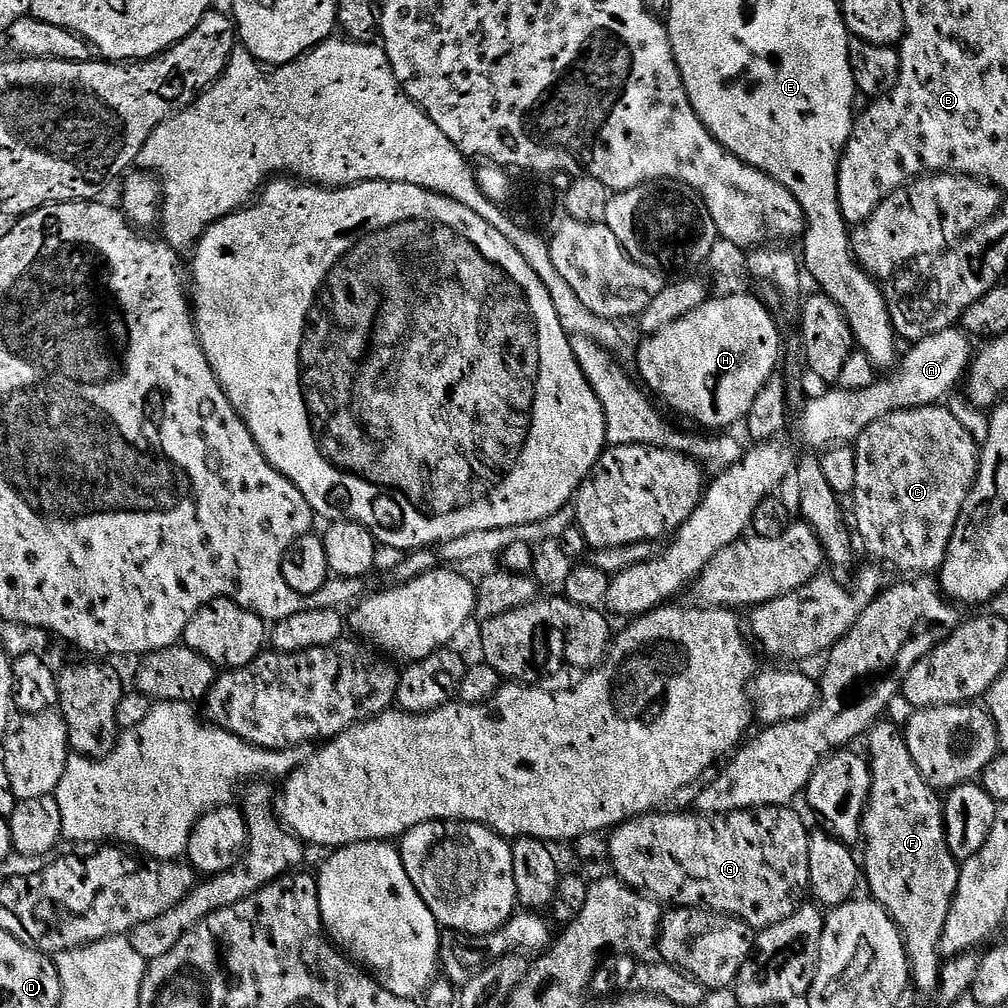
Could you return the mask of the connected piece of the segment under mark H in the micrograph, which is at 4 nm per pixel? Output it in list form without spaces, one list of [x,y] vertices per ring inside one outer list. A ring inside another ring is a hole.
[[[749,294],[738,297],[715,297],[710,298],[702,306],[698,306],[698,310],[694,310],[690,314],[686,314],[682,318],[678,318],[678,322],[670,322],[670,326],[666,326],[662,330],[651,333],[637,347],[634,352],[634,364],[640,367],[639,379],[646,385],[649,393],[661,396],[670,407],[676,412],[681,412],[684,416],[689,416],[692,420],[697,420],[701,424],[699,427],[704,430],[728,430],[731,424],[738,425],[748,415],[751,404],[754,402],[758,392],[762,386],[766,384],[773,372],[777,371],[778,365],[782,360],[782,352],[780,356],[780,332],[776,329],[776,324],[772,321],[772,316],[768,313],[768,308],[760,300],[755,300],[755,295]]]

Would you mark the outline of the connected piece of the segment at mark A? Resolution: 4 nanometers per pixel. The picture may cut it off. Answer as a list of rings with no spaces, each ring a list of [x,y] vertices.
[[[953,326],[938,334],[915,341],[908,353],[899,357],[898,363],[887,373],[888,380],[877,379],[860,390],[846,390],[839,386],[803,403],[798,422],[798,434],[811,449],[853,443],[862,430],[890,412],[898,409],[921,408],[927,404],[939,405],[940,400],[956,383],[965,379],[974,355],[969,333]]]

